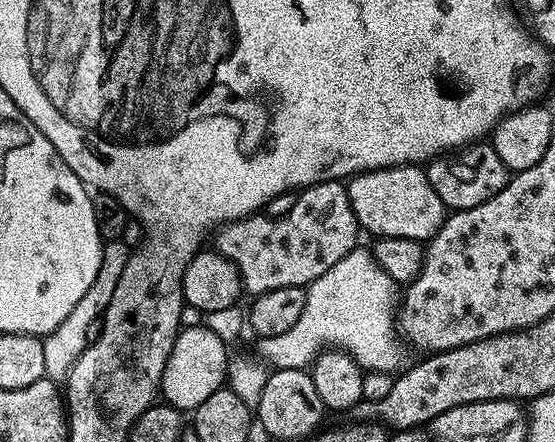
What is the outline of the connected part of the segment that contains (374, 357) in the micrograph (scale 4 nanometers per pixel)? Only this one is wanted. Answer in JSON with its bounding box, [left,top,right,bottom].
[258,248,399,373]

